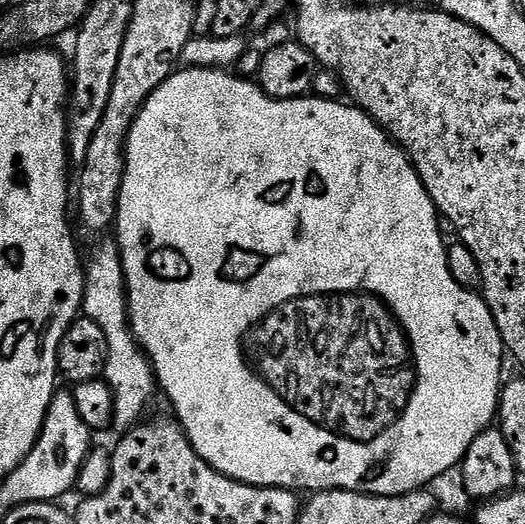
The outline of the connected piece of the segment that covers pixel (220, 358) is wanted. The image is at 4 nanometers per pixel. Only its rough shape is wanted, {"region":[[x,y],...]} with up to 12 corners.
{"region":[[176,71],[131,333],[230,480],[400,496],[503,339],[354,103]]}

